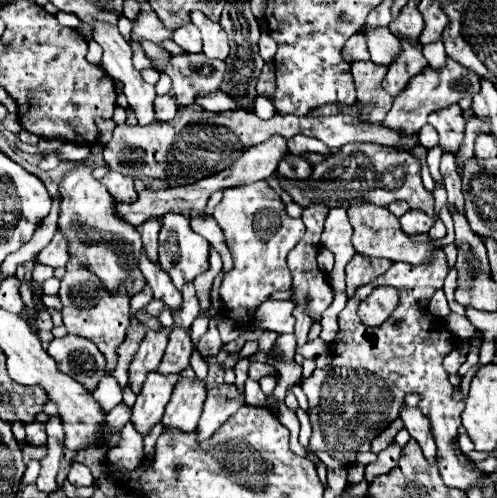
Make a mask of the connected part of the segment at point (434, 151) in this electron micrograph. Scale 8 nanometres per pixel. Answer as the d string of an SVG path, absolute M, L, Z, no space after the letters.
M434 146L434 148L430 148L430 150L428 150L428 156L426 156L426 160L428 160L428 168L430 168L430 174L432 174L434 182L438 182L438 184L444 182L440 170L438 170L438 166L440 166L440 156L442 156L442 146Z

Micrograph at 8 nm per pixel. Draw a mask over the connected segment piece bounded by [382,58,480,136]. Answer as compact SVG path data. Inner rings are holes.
M450 58L442 70L432 70L428 66L418 76L414 76L410 84L394 98L394 104L386 114L386 120L382 122L382 126L394 128L396 132L402 132L402 136L414 136L426 124L426 118L430 112L456 104L460 98L472 98L472 94L478 92L478 86L480 86L478 74L470 72L468 68L462 68L458 62Z

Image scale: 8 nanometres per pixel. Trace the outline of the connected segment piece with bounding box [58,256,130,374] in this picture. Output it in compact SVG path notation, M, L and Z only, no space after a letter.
M74 256L66 264L66 274L62 278L60 294L58 298L62 300L62 316L64 316L64 326L70 334L80 334L88 340L92 340L98 350L106 356L106 372L114 374L118 354L116 348L124 342L126 330L130 326L130 294L126 288L118 288L116 294L106 292L102 280L92 276L92 272L74 260Z

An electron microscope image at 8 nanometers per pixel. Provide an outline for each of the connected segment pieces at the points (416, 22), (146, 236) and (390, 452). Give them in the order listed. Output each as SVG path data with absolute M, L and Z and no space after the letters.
M406 4L400 14L396 18L392 18L390 22L390 32L394 32L396 36L406 36L410 40L416 40L420 36L420 32L424 30L424 20L422 14L418 12L416 4Z
M146 220L146 224L136 226L136 230L142 236L142 242L150 260L158 260L158 230L160 230L158 220Z
M391 444L388 448L378 453L377 461L368 464L365 468L365 480L372 482L374 478L388 473L394 466L396 466L401 452L402 448L400 446Z

